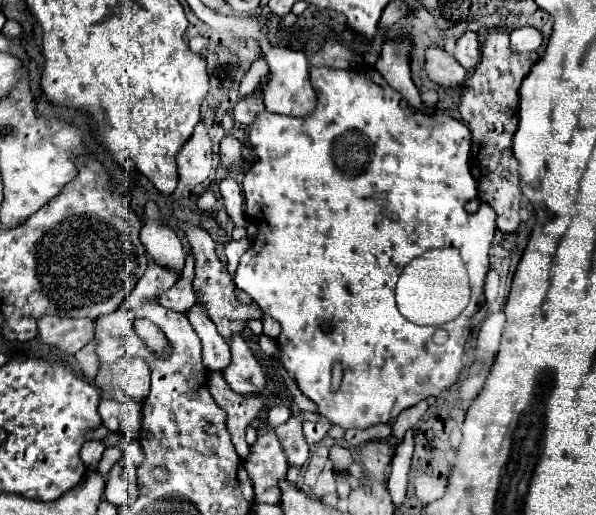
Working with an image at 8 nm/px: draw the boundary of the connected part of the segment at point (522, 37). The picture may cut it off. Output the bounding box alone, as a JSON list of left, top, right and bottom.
[510,28,542,54]

